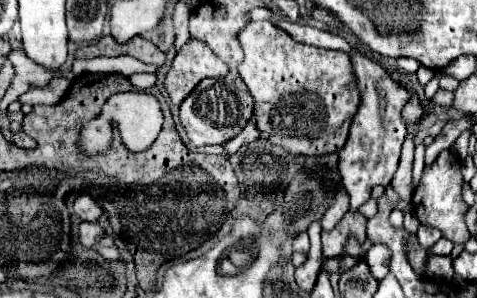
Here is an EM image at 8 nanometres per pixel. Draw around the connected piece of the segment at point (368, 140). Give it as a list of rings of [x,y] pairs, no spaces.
[[[360,52],[352,54],[352,64],[356,70],[356,82],[362,94],[362,104],[354,116],[350,136],[346,146],[338,152],[340,164],[338,170],[342,174],[342,186],[350,194],[350,210],[358,210],[370,198],[370,190],[376,184],[390,184],[398,160],[400,160],[400,146],[406,138],[406,124],[402,120],[402,108],[410,102],[408,88],[400,82],[392,80],[386,70],[362,56]]]

